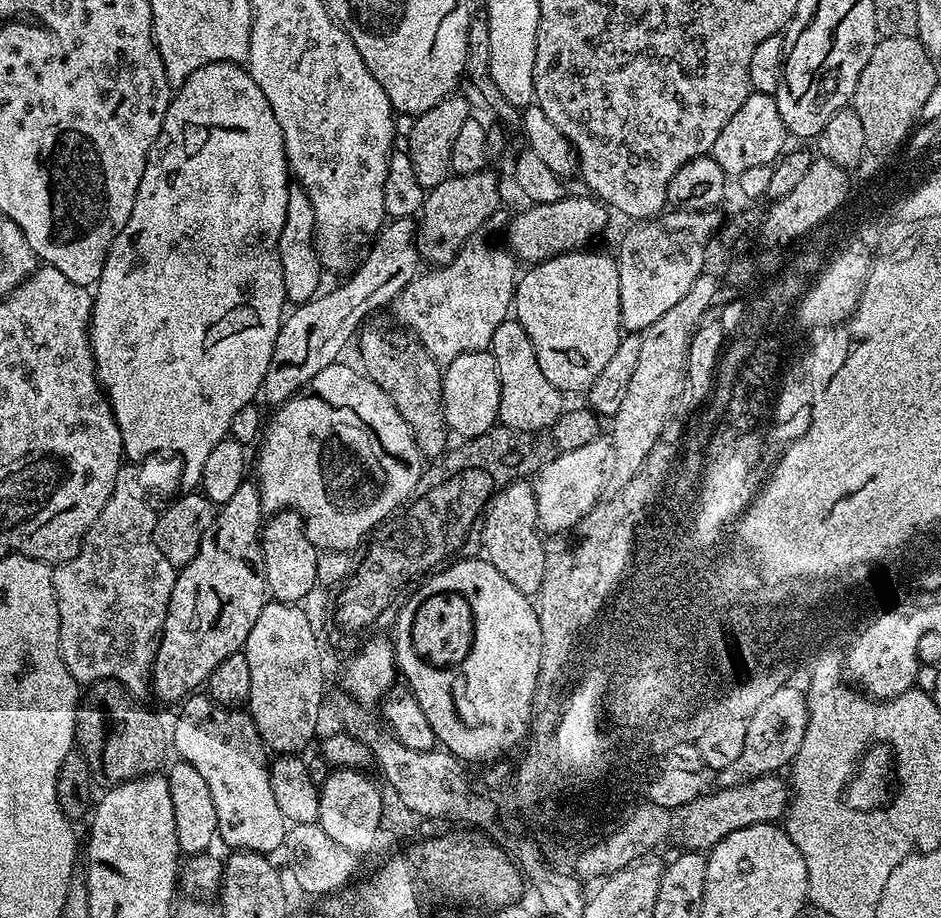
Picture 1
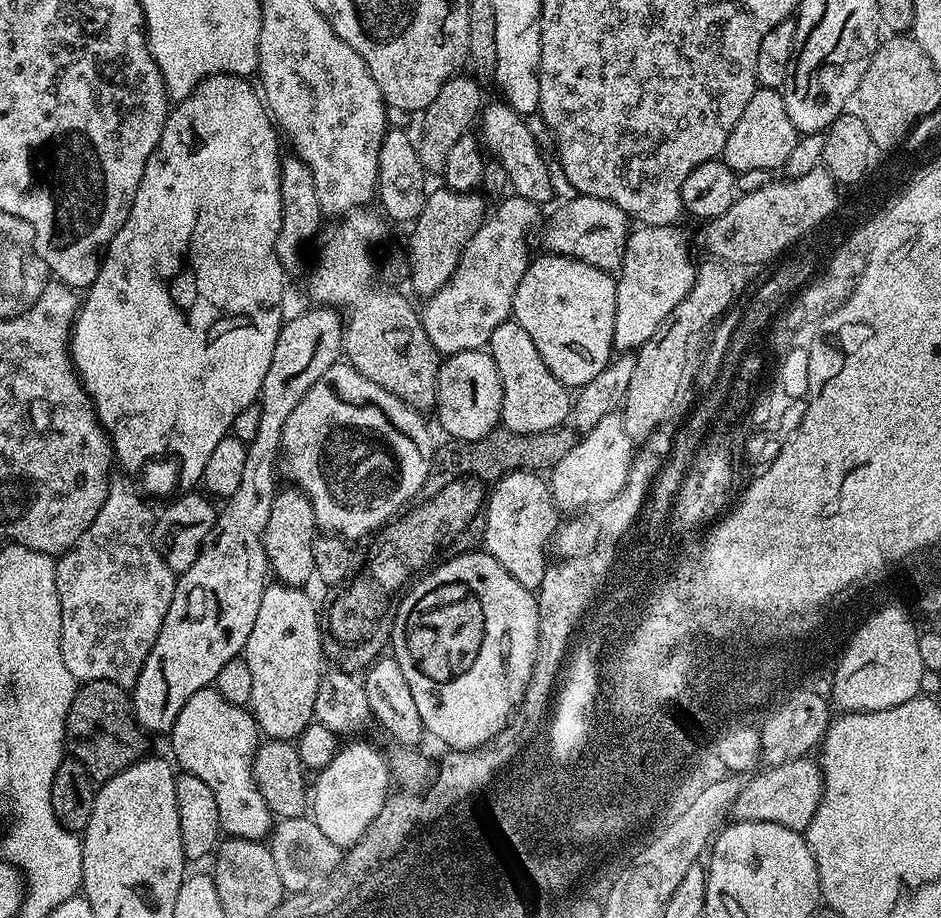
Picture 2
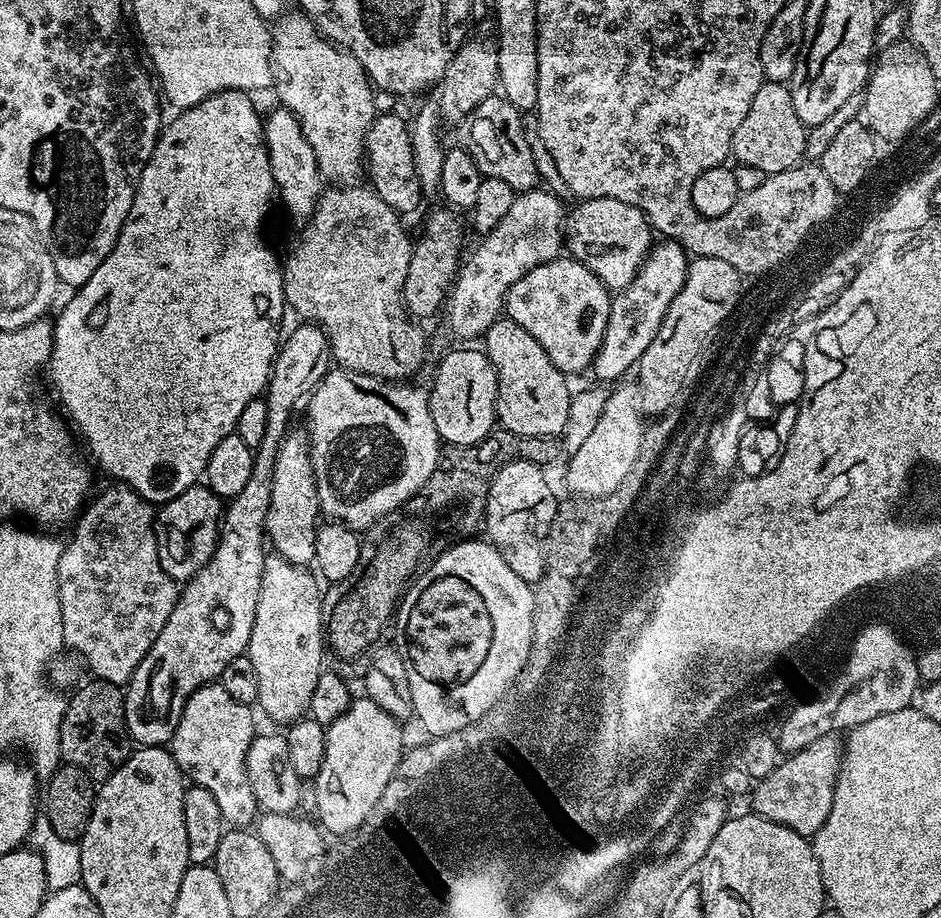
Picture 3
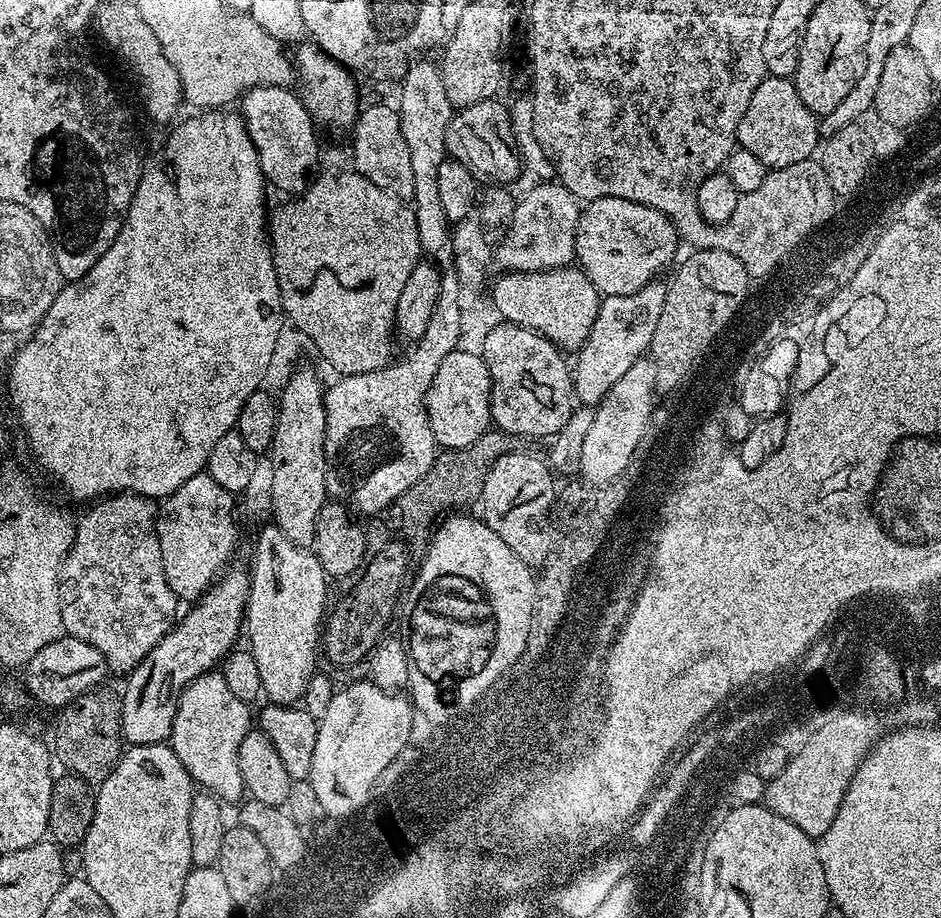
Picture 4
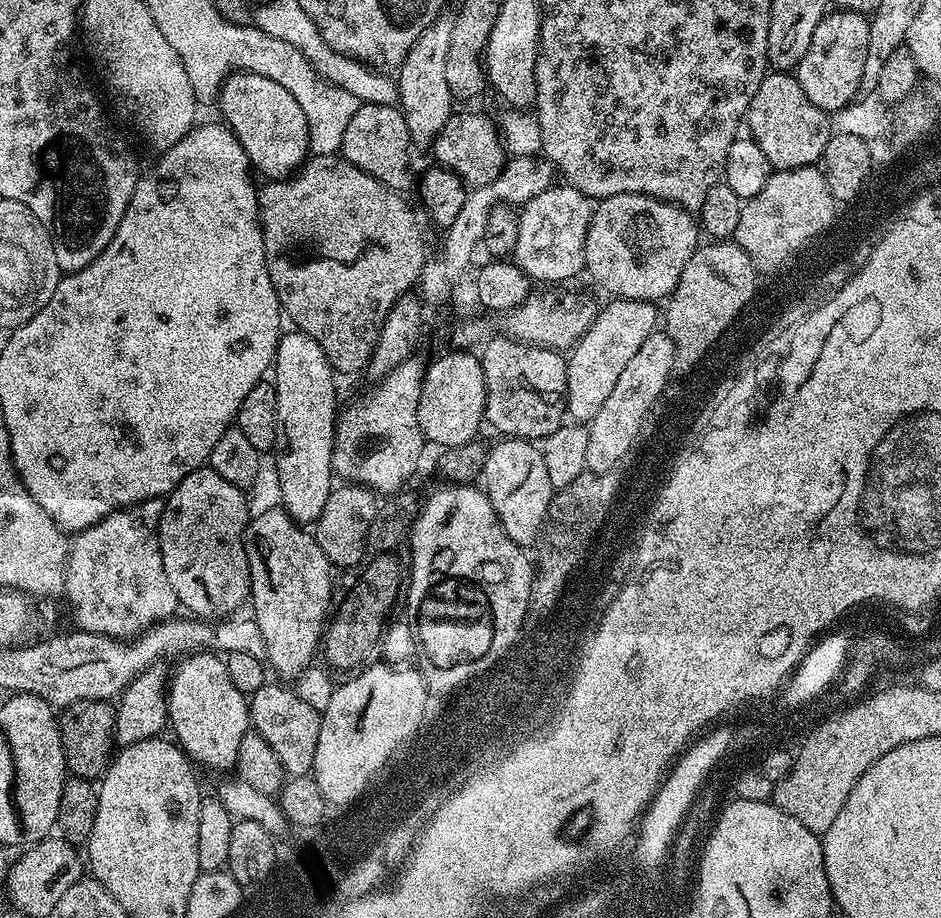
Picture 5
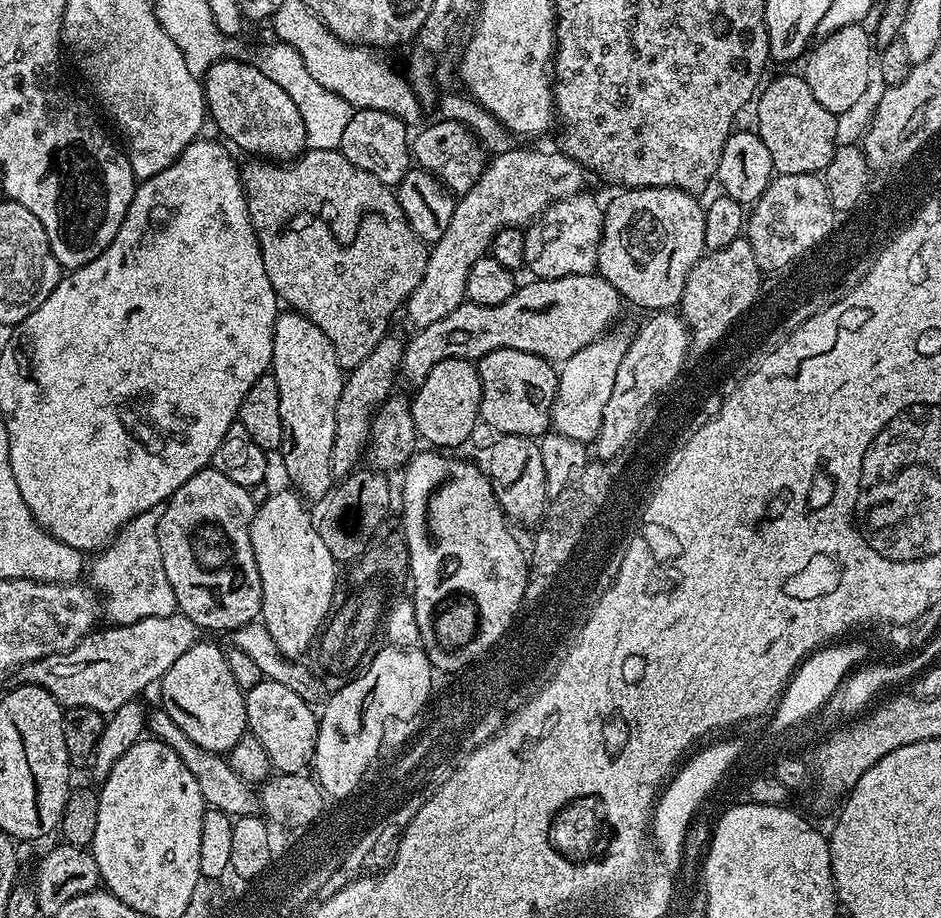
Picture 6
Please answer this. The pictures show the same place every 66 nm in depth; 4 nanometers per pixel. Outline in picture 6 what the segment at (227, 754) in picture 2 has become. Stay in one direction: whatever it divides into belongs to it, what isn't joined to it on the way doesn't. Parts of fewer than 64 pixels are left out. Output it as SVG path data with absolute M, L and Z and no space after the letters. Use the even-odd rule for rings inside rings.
M198 642L166 670L158 682L162 710L178 722L182 734L202 750L227 754L248 731L245 693L234 682L225 649L216 644Z

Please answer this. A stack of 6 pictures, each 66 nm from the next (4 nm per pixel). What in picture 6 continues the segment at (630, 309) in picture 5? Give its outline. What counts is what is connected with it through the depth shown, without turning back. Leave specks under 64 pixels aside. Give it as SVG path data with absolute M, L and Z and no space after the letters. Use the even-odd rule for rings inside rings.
M616 331L605 332L559 365L558 394L552 407L552 428L558 434L566 434L566 438L574 438L583 444L595 441L599 434L602 414L606 411L606 402L610 402L614 378L618 375L618 366L622 366L622 358L626 358L630 339L629 333Z

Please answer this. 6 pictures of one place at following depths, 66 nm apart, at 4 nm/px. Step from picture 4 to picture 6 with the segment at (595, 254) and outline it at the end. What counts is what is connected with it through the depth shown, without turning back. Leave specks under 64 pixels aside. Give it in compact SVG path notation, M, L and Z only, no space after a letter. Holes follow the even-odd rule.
M675 186L666 188L625 188L617 191L617 196L613 198L604 208L604 225L602 226L602 234L600 235L600 245L598 246L598 254L596 255L596 272L602 278L606 278L606 282L610 282L610 286L614 286L618 290L620 296L632 304L637 304L640 308L652 308L648 310L672 310L679 305L684 287L686 286L686 278L690 274L690 270L694 270L694 266L699 262L700 257L704 255L706 249L704 247L704 239L706 238L706 222L704 221L703 203L699 204L697 197L690 192L684 192Z

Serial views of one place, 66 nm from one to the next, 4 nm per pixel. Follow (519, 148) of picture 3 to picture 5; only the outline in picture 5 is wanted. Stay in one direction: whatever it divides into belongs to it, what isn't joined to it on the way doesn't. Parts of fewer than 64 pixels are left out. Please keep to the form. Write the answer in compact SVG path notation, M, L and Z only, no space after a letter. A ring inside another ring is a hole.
M457 111L453 114L431 144L430 153L439 167L458 173L468 186L494 182L506 163L506 149L495 119L480 112Z

